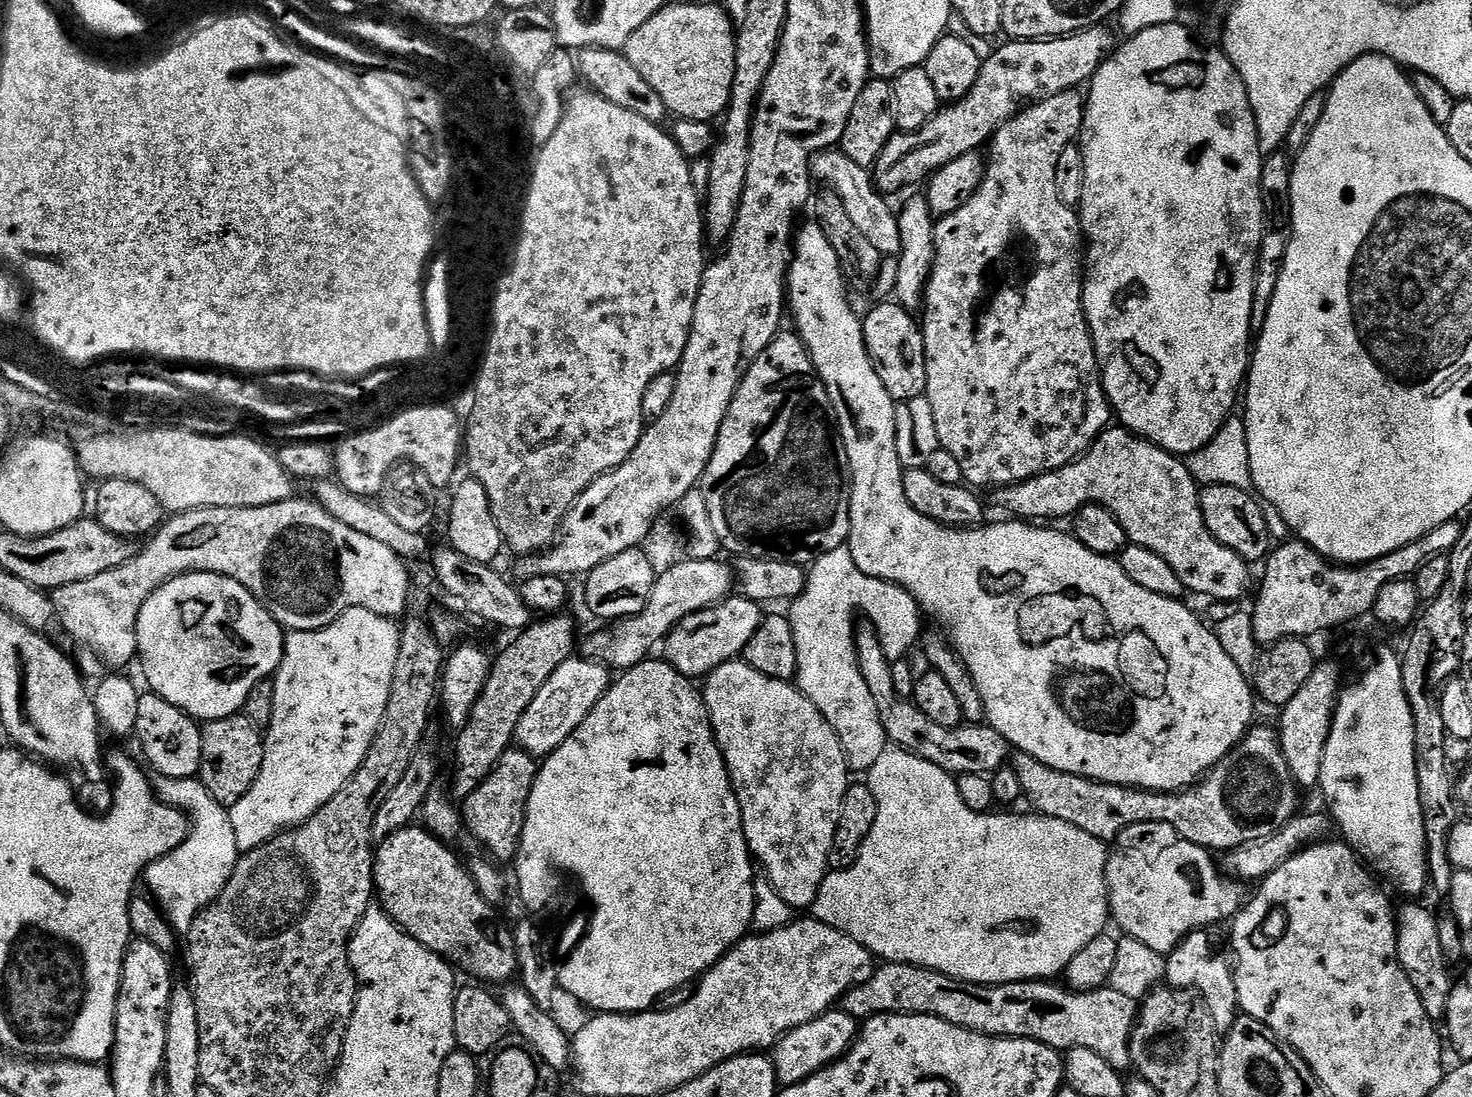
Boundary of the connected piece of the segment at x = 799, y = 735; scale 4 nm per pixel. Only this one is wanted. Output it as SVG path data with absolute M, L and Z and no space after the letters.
M743 658L718 666L703 684L704 705L742 810L742 830L746 834L748 851L789 907L811 909L830 871L828 859L834 846L834 830L838 830L842 802L850 783L848 758L840 739L818 706L814 706L795 683L770 678L762 674L762 670L754 670Z

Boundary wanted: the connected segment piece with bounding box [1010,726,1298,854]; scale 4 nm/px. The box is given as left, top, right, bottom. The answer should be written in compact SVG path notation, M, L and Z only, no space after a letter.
M1275 727L1249 728L1245 736L1236 743L1234 750L1230 750L1230 754L1223 756L1199 782L1182 792L1148 792L1144 788L1103 784L1097 780L1087 780L1078 774L1054 770L1054 766L1046 766L1046 762L1038 762L1038 758L1030 758L1030 754L1025 752L1016 752L1013 757L1010 767L1018 774L1018 782L1022 782L1026 800L1036 807L1033 809L1039 815L1070 822L1070 826L1078 826L1078 830L1086 830L1086 834L1105 842L1115 841L1115 836L1123 828L1132 828L1135 824L1169 824L1179 839L1189 840L1198 846L1224 854L1238 846L1274 834L1298 812L1298 785L1280 749L1280 737Z

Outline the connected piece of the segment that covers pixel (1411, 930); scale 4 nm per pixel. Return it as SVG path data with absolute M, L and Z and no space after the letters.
M1404 902L1396 912L1396 927L1398 929L1398 955L1400 965L1410 978L1410 986L1418 990L1418 998L1422 998L1422 1006L1426 1006L1426 1014L1433 1022L1443 1021L1444 1013L1448 1010L1450 990L1454 983L1454 976L1448 973L1450 967L1442 950L1442 942L1438 938L1439 919L1428 908L1416 904L1420 902Z

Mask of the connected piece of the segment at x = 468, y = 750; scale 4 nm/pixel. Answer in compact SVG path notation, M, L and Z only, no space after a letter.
M552 614L537 619L509 640L512 641L501 650L500 657L497 655L493 659L486 686L478 702L474 702L468 723L459 729L457 735L460 737L456 740L456 769L452 772L450 792L460 802L483 789L498 758L513 747L518 722L522 722L522 714L526 714L538 690L546 686L550 674L554 674L562 662L573 659L575 652L572 651L578 648L576 624L568 614Z

